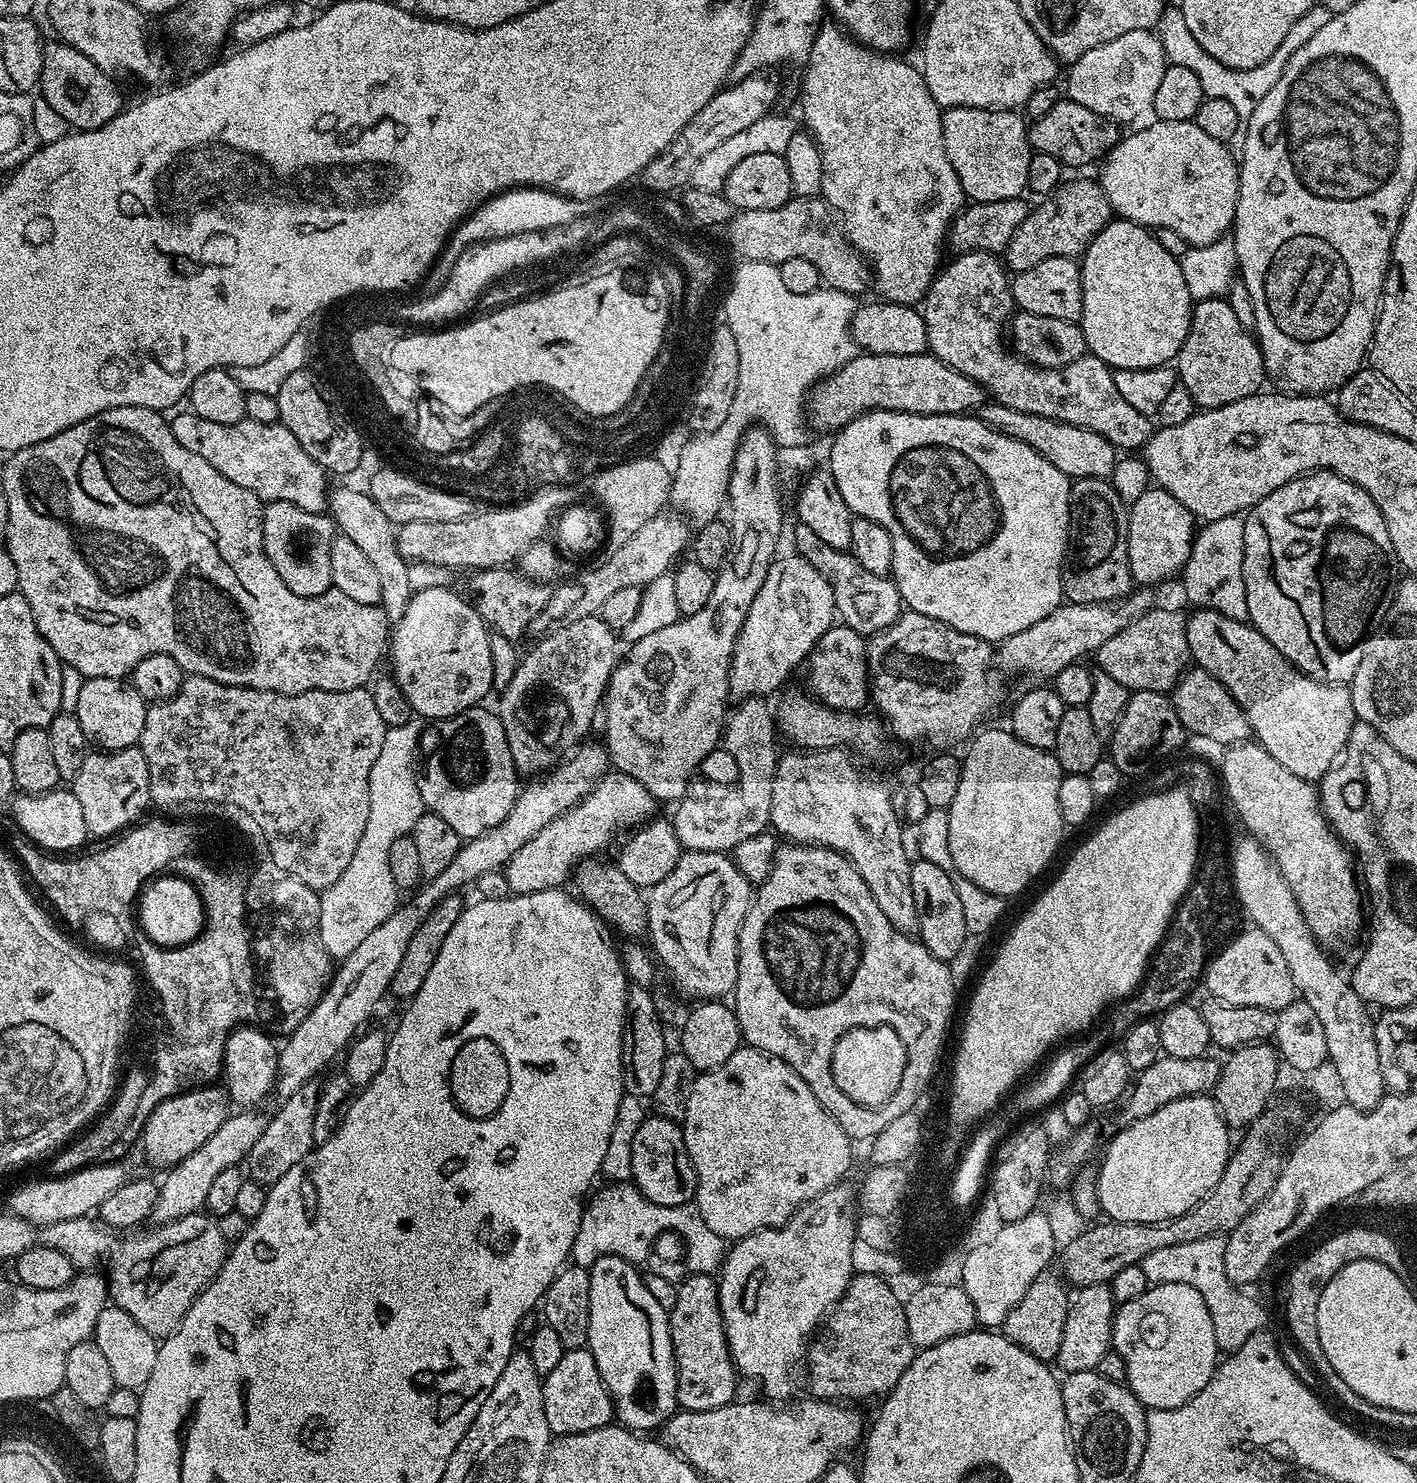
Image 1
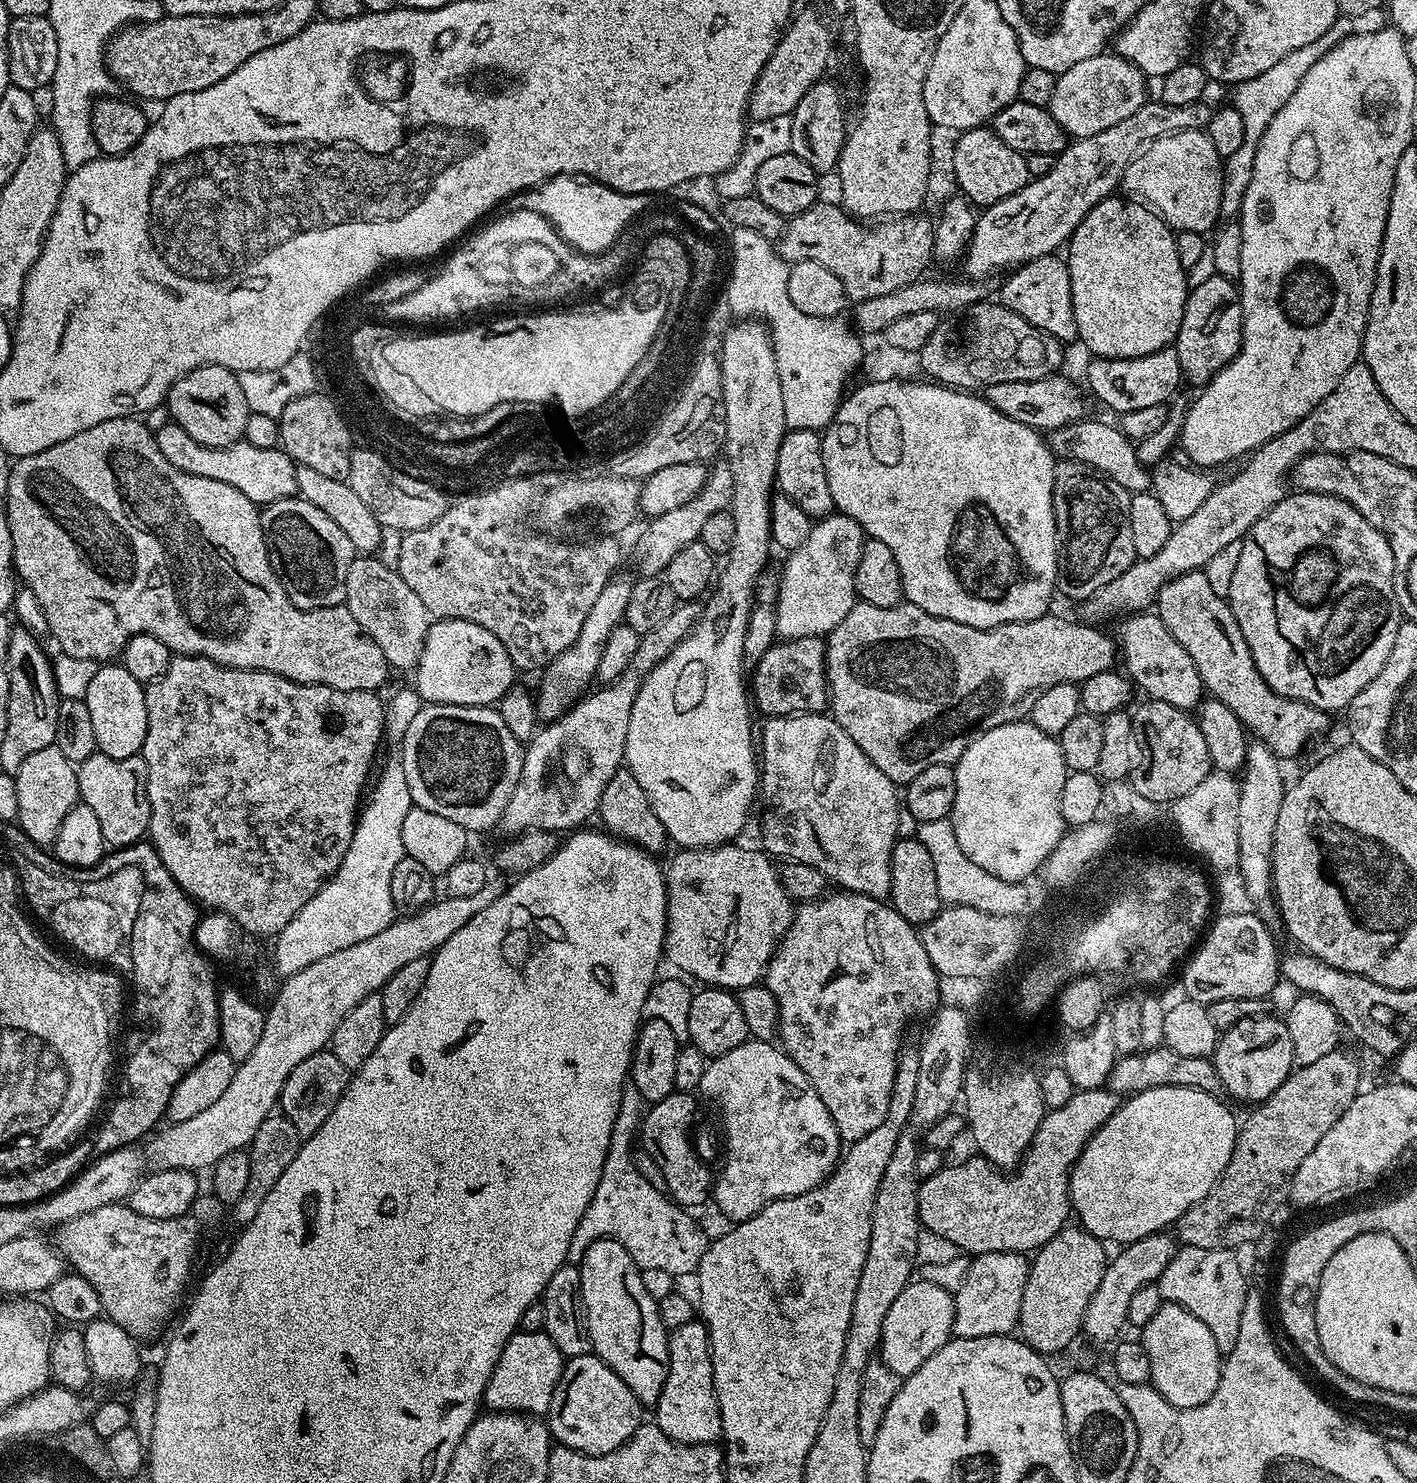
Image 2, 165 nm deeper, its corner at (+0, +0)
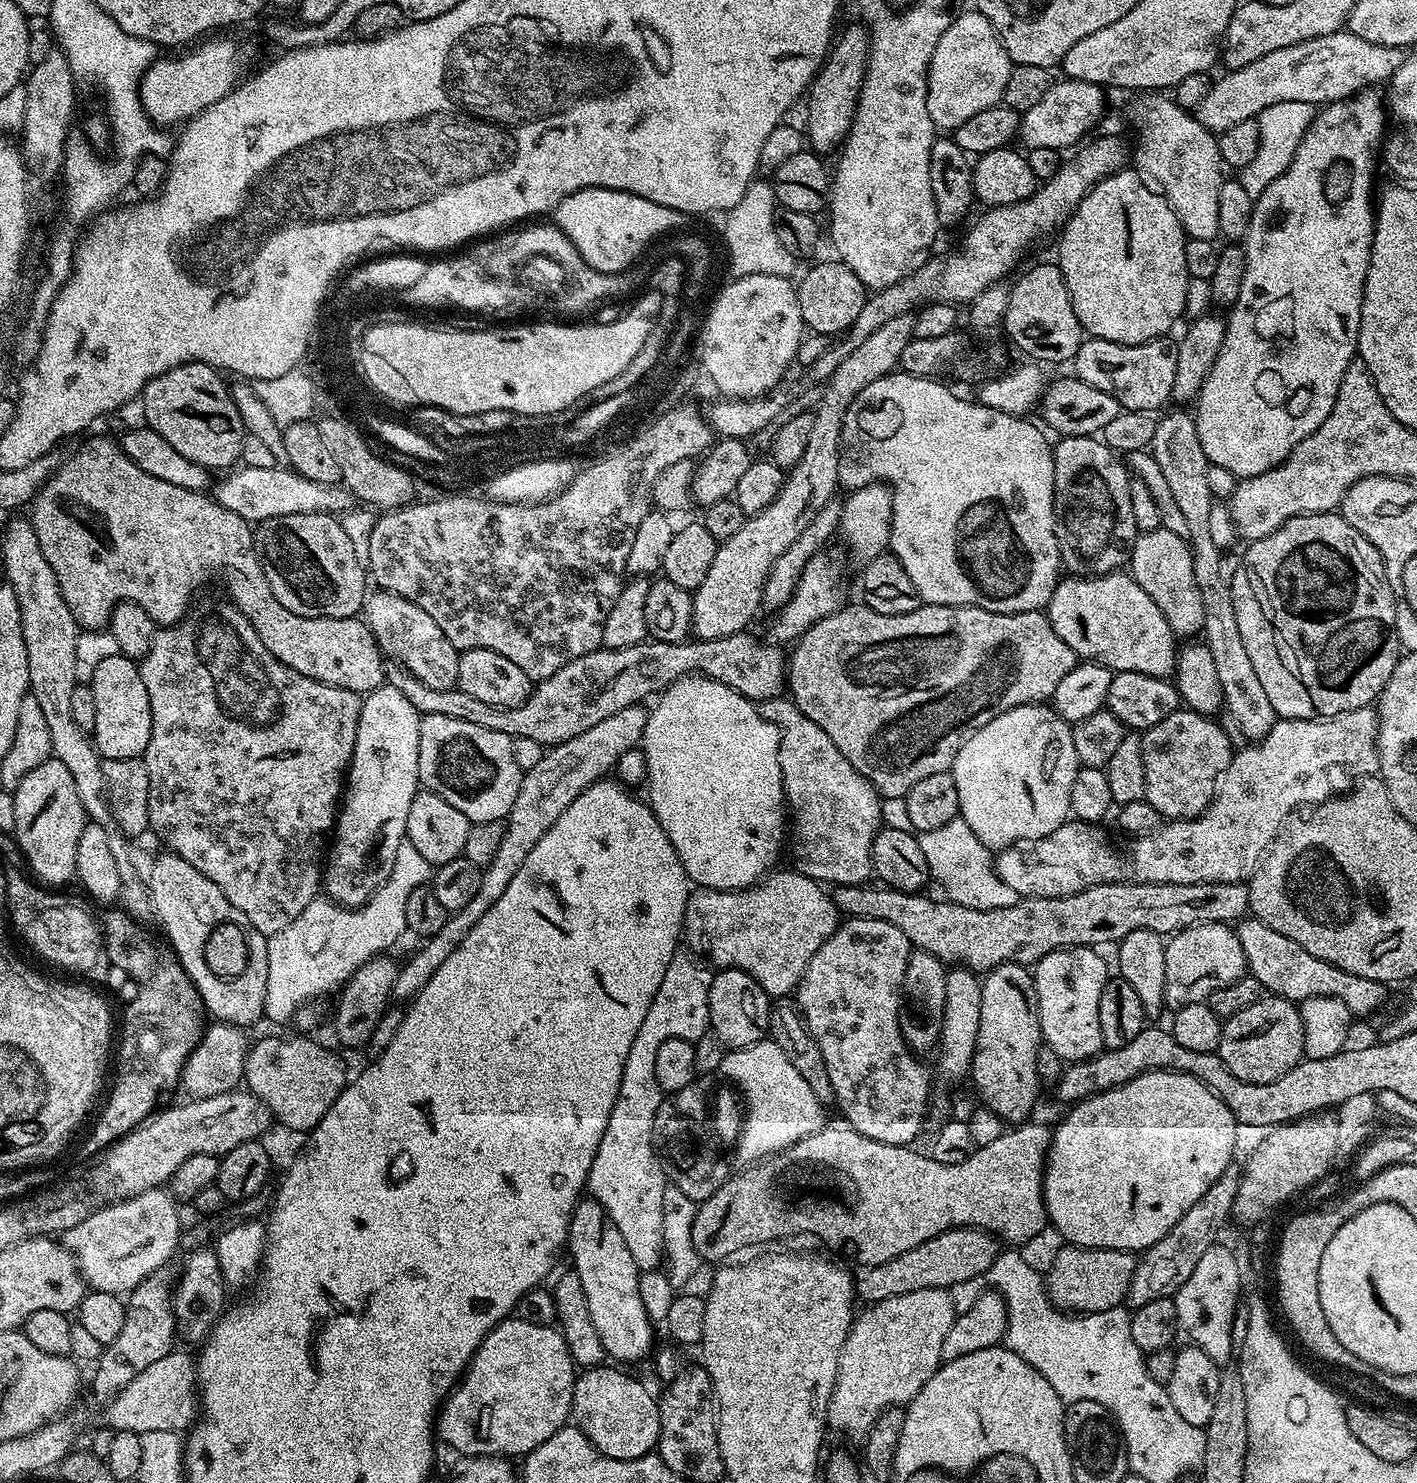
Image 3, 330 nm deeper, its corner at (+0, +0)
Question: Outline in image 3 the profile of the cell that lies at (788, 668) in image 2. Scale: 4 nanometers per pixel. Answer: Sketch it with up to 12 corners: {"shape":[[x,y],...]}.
{"shape":[[742,631],[679,644],[601,646],[521,704],[386,683],[446,714],[551,746],[647,701],[685,674],[753,702],[786,688],[786,652]]}

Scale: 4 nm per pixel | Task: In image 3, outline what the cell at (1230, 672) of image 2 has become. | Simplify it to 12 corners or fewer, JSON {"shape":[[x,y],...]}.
{"shape":[[1140,532],[1130,575],[1177,637],[1204,627],[1191,543]]}

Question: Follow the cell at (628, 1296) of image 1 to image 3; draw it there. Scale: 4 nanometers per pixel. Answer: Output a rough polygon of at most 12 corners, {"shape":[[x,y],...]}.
{"shape":[[597,1200],[572,1211],[567,1251],[602,1346],[652,1348],[641,1268]]}

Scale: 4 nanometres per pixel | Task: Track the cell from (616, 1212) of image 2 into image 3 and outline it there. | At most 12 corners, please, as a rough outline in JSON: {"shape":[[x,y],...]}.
{"shape":[[677,950],[626,1054],[587,1191],[641,1270],[665,1263],[652,1145],[666,1038],[709,1031],[713,969]]}

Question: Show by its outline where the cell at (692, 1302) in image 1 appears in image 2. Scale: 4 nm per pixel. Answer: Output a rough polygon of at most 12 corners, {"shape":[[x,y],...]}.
{"shape":[[708,1327],[668,1332],[654,1423],[679,1444],[716,1444],[722,1414]]}

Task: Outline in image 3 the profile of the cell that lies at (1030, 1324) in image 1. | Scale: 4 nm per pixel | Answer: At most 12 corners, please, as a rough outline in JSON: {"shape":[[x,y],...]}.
{"shape":[[1060,1247],[1048,1296],[1072,1314],[1127,1301],[1138,1263],[1109,1248]]}

